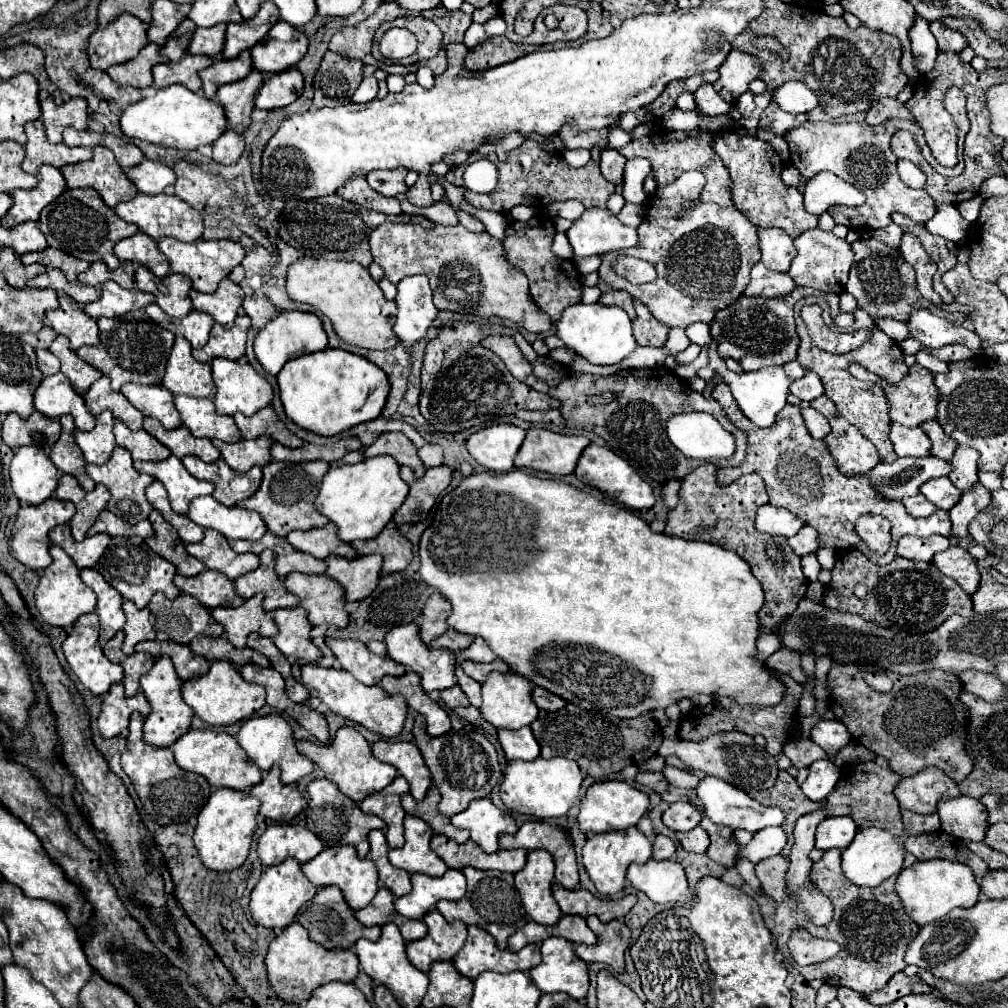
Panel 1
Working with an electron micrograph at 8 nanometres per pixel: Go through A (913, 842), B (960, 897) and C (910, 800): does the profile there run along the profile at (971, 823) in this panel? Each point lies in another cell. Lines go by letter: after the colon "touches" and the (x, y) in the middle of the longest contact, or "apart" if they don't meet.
A: touches (952, 835)
B: apart
C: touches (943, 798)

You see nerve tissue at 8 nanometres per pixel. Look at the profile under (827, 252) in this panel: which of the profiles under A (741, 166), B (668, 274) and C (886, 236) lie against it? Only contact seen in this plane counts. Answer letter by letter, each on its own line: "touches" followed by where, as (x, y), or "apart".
A: touches (805, 231)
B: apart
C: apart

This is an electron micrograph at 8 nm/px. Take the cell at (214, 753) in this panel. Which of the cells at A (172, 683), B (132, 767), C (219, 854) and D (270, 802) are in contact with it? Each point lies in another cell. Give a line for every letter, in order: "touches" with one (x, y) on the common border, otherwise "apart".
A: touches (179, 737)
B: touches (190, 771)
C: touches (230, 788)
D: touches (257, 784)

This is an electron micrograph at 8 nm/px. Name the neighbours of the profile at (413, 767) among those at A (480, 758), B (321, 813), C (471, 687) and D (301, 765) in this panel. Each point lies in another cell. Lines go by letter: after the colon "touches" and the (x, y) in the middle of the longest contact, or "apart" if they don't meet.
A: touches (424, 762)
B: apart
C: apart
D: apart

